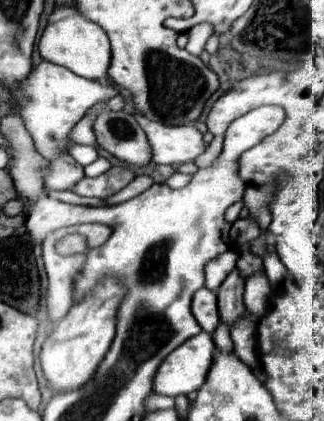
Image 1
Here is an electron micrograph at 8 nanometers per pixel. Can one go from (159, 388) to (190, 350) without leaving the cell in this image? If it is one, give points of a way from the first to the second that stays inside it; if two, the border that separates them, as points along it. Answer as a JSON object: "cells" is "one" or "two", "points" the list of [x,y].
{"cells":"one","points":[[182,373]]}

